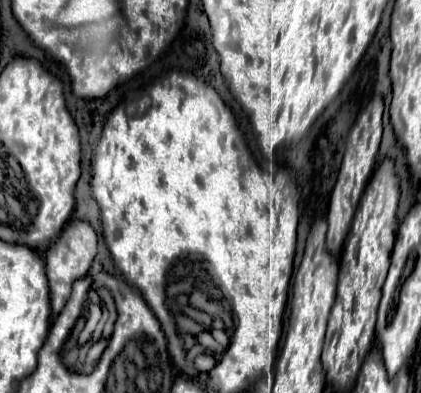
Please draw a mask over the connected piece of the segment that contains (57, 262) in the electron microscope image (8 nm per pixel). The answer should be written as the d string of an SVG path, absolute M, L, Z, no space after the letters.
M71 221L61 237L53 241L45 253L45 273L49 281L49 301L51 301L51 313L57 315L65 307L65 301L69 299L73 281L87 275L93 259L97 255L97 235L93 227L87 221Z

